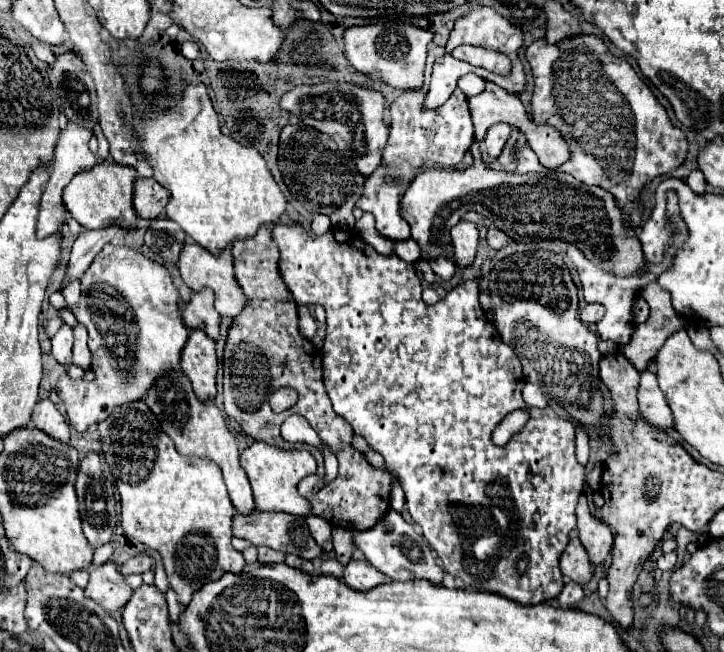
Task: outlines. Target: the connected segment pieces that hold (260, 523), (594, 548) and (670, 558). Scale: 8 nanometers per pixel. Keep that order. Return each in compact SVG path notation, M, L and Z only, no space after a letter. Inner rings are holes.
M255 511L253 515L235 515L233 517L233 535L251 541L253 545L267 545L275 551L281 553L293 553L301 559L313 561L317 557L323 555L323 549L315 543L315 539L311 537L309 529L307 529L307 521L305 519L297 519L293 515L285 515L285 513L261 513Z
M585 491L577 503L577 530L585 551L591 557L593 565L601 565L613 547L613 535L605 523L595 519L587 507Z
M675 552L663 553L659 559L657 559L657 567L662 571L674 570L677 563L677 555Z

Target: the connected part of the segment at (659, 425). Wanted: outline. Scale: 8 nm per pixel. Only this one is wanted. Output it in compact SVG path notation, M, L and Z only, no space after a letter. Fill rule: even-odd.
M651 371L641 373L641 385L639 385L639 417L649 423L653 429L669 431L673 427L673 413L671 407L659 389L657 377Z

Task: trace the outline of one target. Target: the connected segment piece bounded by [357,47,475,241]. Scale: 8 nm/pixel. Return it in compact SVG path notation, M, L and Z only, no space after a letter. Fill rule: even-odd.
M431 47L425 66L425 87L417 91L417 95L403 93L391 103L389 141L383 151L383 163L365 181L365 191L357 203L363 211L375 217L377 231L391 241L403 241L411 237L409 223L405 223L405 219L401 219L399 215L399 201L401 201L401 193L405 193L413 177L419 173L419 163L423 163L419 161L419 153L429 153L429 161L449 167L461 161L461 157L467 153L469 145L475 139L473 123L471 123L471 115L467 107L467 97L459 89L455 89L453 95L437 109L423 109L423 99L429 89L433 64L435 59L441 57L443 53L445 53L444 47Z

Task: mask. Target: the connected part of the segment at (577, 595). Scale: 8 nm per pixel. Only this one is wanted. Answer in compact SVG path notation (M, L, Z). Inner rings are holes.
M569 581L569 583L563 587L561 595L559 595L559 603L561 603L561 607L575 607L583 597L585 597L585 595L583 595L581 585Z

